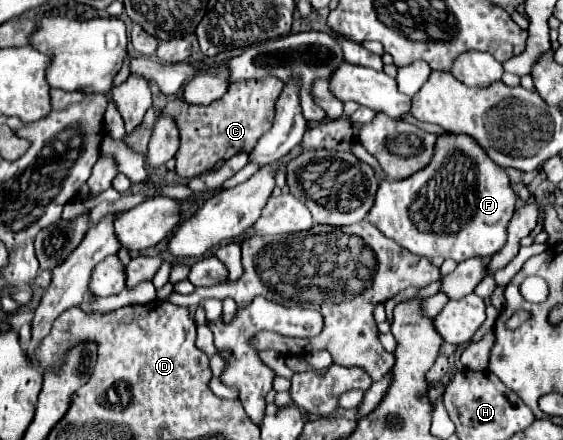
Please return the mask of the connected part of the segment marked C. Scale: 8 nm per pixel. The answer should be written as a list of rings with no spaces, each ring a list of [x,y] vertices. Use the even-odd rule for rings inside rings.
[[[275,76],[261,80],[241,80],[227,88],[225,96],[209,106],[191,106],[176,98],[162,110],[175,120],[179,128],[181,146],[175,154],[177,174],[181,178],[195,178],[209,172],[219,160],[229,160],[239,152],[251,152],[261,134],[265,134],[275,120],[275,102],[283,90],[283,82]]]

